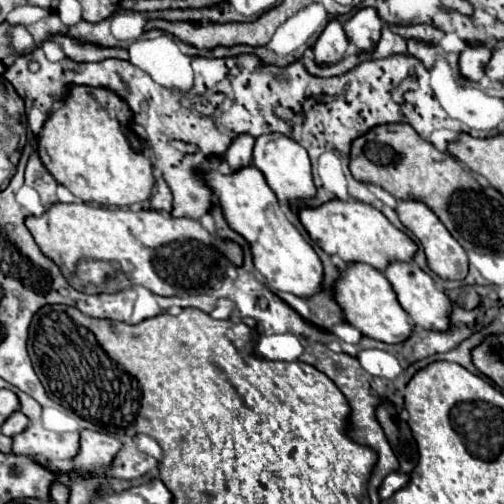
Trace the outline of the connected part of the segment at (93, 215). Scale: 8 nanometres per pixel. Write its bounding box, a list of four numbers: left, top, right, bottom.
[25,203,243,295]

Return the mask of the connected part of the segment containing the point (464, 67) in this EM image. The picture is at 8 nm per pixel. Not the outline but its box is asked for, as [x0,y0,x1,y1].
[459,43,493,83]

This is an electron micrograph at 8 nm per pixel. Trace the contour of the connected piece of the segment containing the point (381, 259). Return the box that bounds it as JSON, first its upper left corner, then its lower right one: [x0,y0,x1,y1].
[299,199,417,271]

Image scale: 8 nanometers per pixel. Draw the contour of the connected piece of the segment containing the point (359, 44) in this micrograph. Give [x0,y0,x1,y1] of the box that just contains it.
[345,7,383,51]

